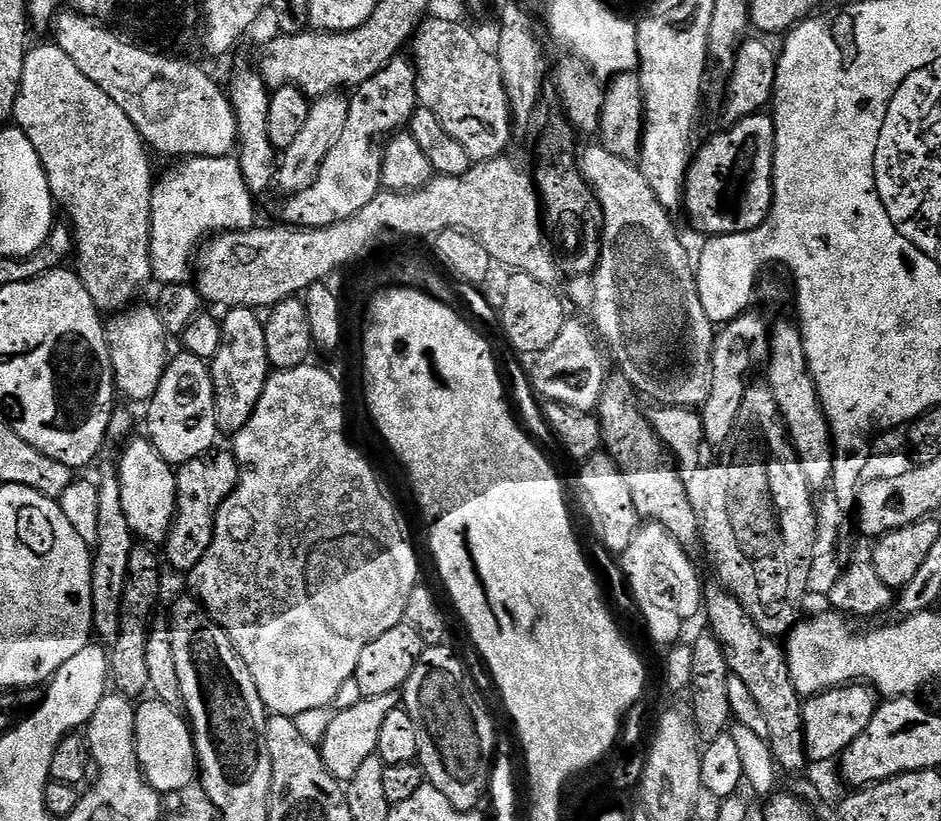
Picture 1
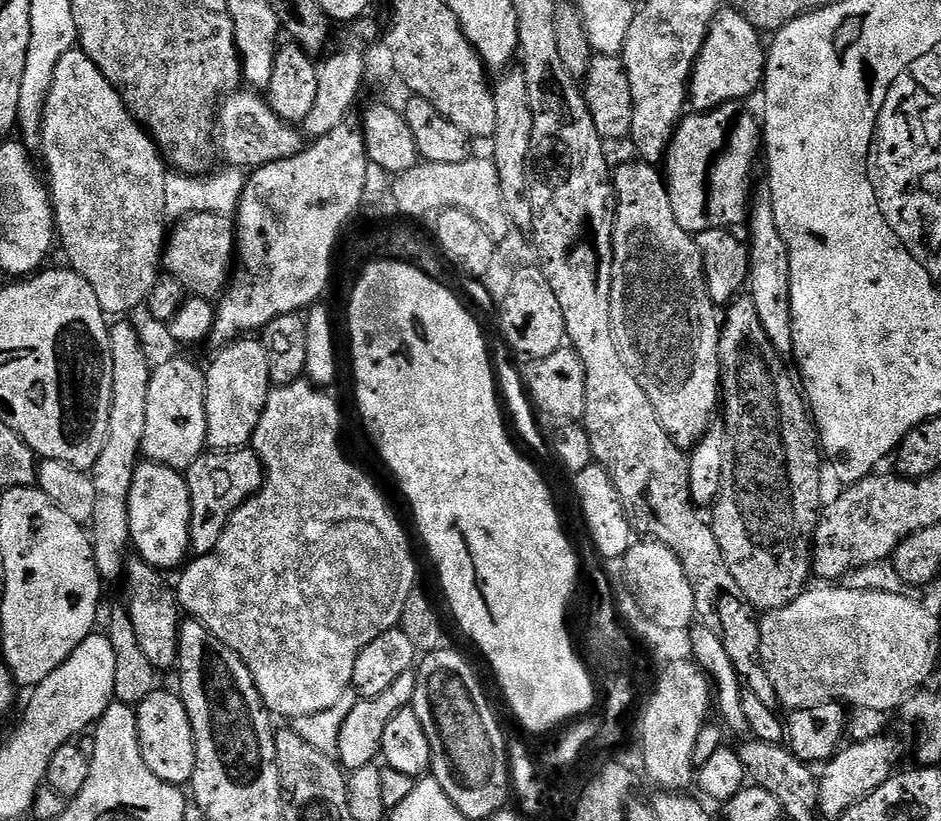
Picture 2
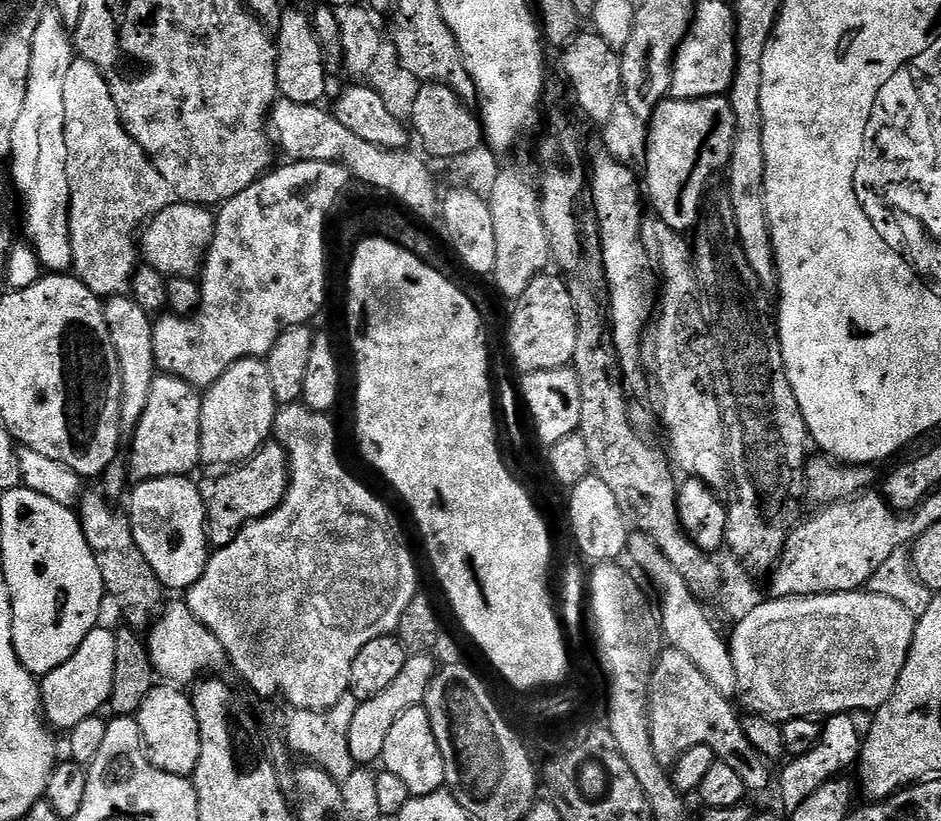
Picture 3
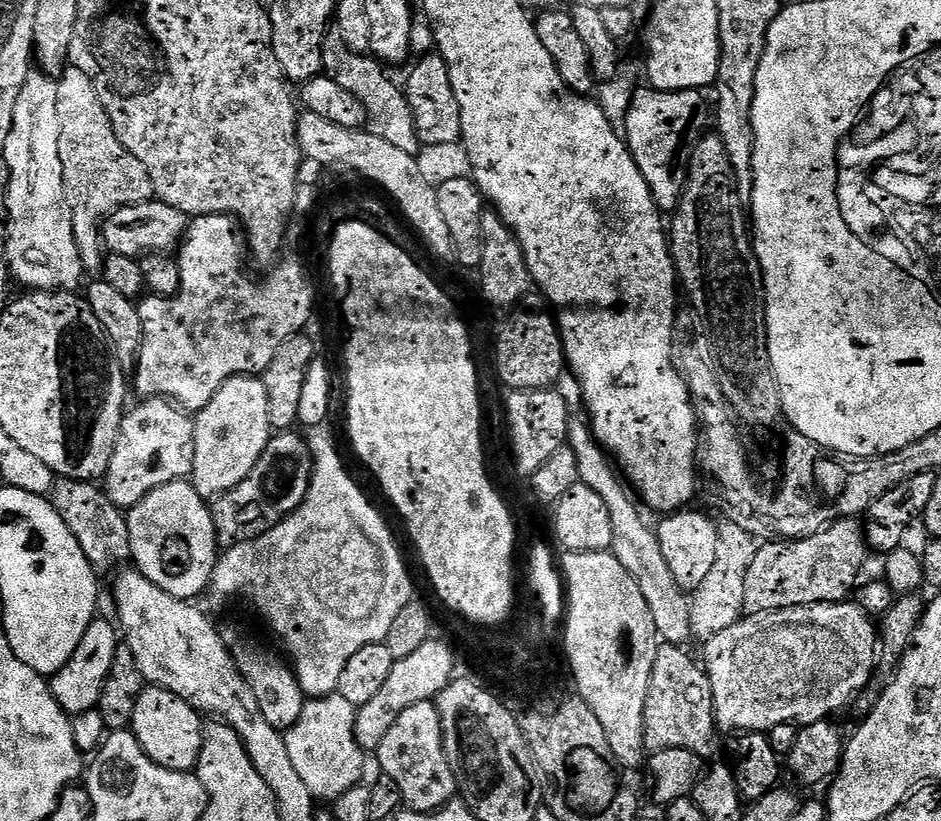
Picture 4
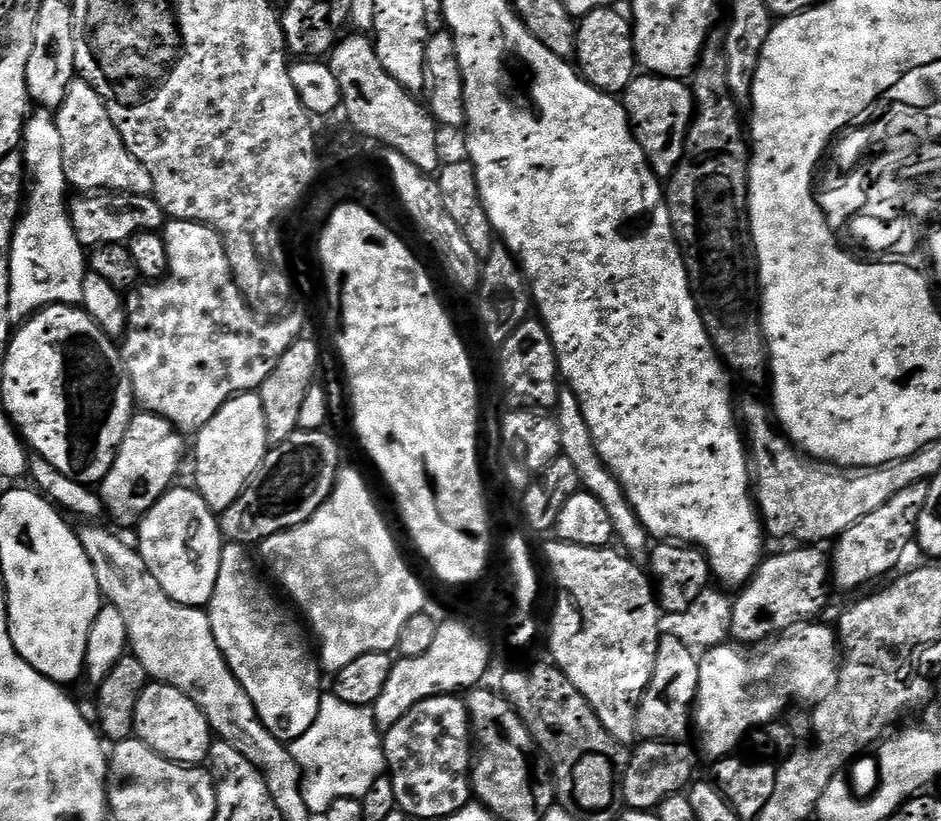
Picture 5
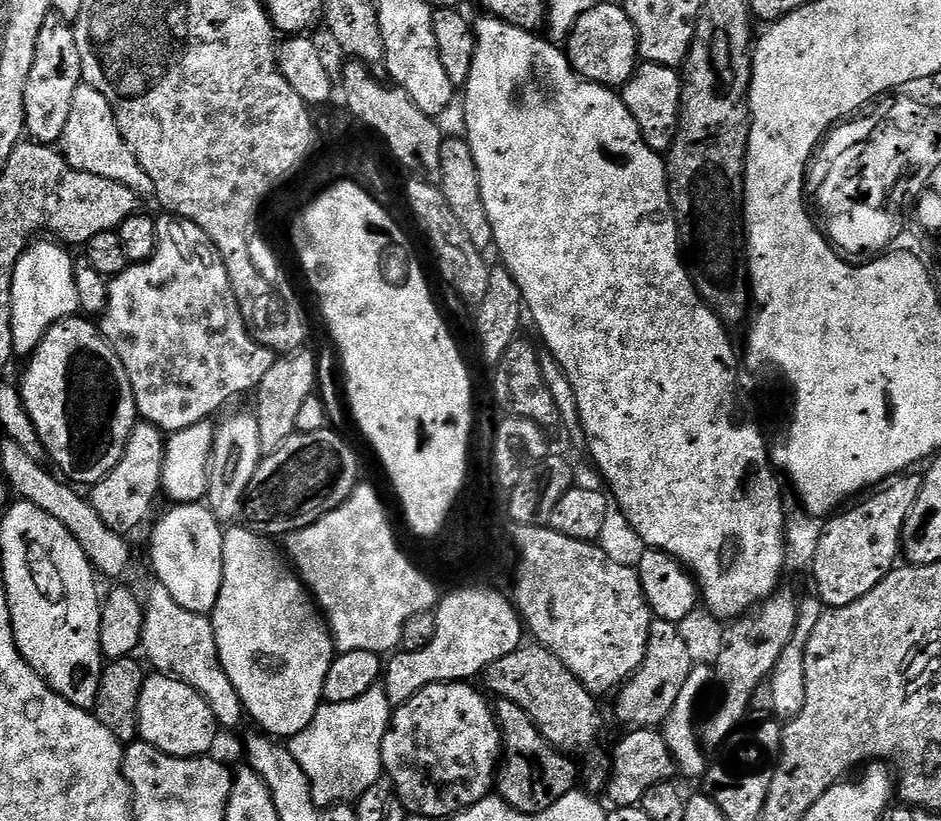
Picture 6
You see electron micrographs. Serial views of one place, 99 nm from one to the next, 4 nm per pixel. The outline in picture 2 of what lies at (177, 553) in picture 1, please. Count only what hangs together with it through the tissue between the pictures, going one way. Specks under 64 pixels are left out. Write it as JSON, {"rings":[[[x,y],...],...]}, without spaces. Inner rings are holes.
{"rings":[[[251,447],[240,448],[236,452],[205,451],[186,469],[186,479],[190,490],[190,548],[196,556],[205,556],[218,546],[231,516],[242,505],[259,492],[264,484],[264,463]]]}

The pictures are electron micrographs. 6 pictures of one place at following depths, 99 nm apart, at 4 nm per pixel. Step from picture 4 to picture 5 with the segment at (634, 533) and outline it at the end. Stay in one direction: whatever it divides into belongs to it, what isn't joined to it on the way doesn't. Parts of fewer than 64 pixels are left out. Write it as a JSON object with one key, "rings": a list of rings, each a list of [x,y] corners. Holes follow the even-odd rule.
{"rings":[[[567,386],[561,387],[560,401],[556,403],[554,415],[558,422],[558,430],[562,434],[561,453],[574,465],[574,470],[578,470],[578,478],[583,491],[594,494],[606,506],[607,512],[610,513],[610,522],[614,522],[617,541],[624,544],[623,549],[634,556],[647,551],[650,544],[650,537],[642,522],[636,517],[635,510],[630,506],[626,498],[624,488],[618,482],[618,478],[609,468],[604,465],[598,450],[594,446],[594,438],[590,434],[590,426],[586,426],[586,414],[582,414],[582,406],[574,394],[574,390]]]}

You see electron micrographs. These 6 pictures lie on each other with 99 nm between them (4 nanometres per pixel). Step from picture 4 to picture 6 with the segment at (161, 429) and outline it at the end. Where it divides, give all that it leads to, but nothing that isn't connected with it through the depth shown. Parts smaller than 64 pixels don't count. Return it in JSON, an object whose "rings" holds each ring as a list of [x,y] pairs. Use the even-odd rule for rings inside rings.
{"rings":[[[138,422],[126,442],[121,461],[101,481],[91,485],[90,499],[98,518],[110,526],[110,530],[129,534],[152,512],[156,495],[162,492],[162,470],[164,469],[165,433],[147,422]]]}

